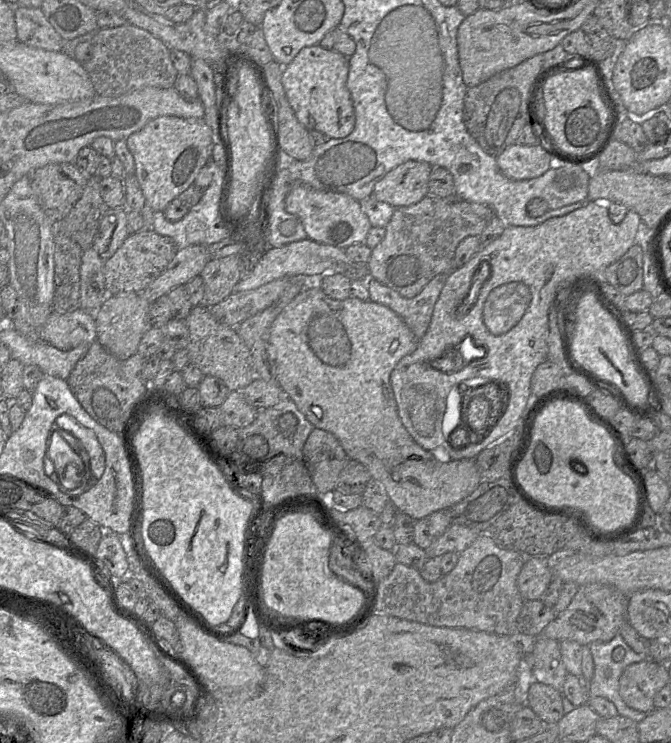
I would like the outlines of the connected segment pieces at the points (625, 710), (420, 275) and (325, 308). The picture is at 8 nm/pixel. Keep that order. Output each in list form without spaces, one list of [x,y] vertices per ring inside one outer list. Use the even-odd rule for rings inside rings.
[[[619,634],[609,642],[591,643],[589,648],[594,664],[594,674],[588,683],[589,697],[606,698],[615,705],[618,715],[637,723],[643,720],[647,714],[628,707],[621,698],[619,679],[626,667],[648,657],[632,650]],[[616,648],[622,648],[625,652],[620,661],[615,661],[612,658],[612,652]]]
[[[428,194],[415,204],[395,208],[390,221],[385,226],[383,240],[372,249],[367,263],[369,276],[402,297],[413,298],[435,276],[449,274],[453,270],[453,258],[459,243],[469,236],[479,237],[494,216],[493,209],[486,204],[461,199],[444,199]]]
[[[312,280],[312,283],[305,286],[277,316],[267,332],[266,341],[275,349],[277,384],[282,389],[284,395],[289,397],[296,404],[297,408],[314,428],[323,429],[332,433],[340,442],[349,460],[357,461],[367,468],[371,477],[383,486],[390,502],[393,503],[401,513],[407,514],[416,521],[423,519],[434,512],[448,509],[458,504],[481,484],[481,477],[475,459],[440,461],[440,459],[443,459],[443,456],[440,456],[438,459],[431,451],[425,450],[412,438],[403,426],[398,415],[395,396],[390,385],[390,375],[403,357],[416,350],[419,340],[416,339],[403,320],[387,306],[372,302],[371,300],[362,301],[352,296],[345,300],[332,299],[321,290],[316,284],[316,280]]]

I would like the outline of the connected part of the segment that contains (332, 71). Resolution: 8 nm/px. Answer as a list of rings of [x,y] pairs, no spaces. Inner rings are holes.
[[[319,44],[302,48],[296,57],[283,66],[282,84],[290,106],[299,122],[309,131],[317,130],[328,138],[344,138],[355,126],[355,111],[351,94],[347,88],[349,57],[327,50]]]

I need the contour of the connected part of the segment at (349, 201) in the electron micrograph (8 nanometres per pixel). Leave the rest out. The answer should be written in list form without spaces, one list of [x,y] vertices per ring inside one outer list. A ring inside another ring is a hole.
[[[302,182],[292,183],[285,198],[285,208],[300,219],[307,238],[343,250],[364,243],[372,227],[360,201],[345,193],[317,190]]]

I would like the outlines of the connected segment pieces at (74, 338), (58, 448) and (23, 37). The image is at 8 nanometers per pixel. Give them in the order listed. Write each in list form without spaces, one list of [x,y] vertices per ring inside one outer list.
[[[77,308],[71,312],[52,312],[39,329],[36,339],[44,341],[62,351],[81,344],[91,345],[96,341],[94,313]]]
[[[56,426],[46,441],[44,467],[60,493],[66,495],[80,495],[98,480],[91,473],[88,453],[79,440]]]
[[[14,6],[17,40],[47,51],[62,51],[64,40],[46,19],[41,8]]]

